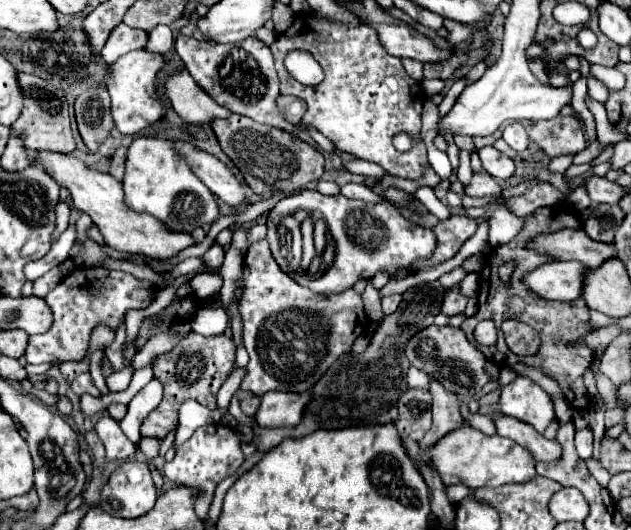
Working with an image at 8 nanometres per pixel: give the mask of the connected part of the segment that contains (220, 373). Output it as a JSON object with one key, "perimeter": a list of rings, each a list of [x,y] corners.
{"perimeter":[[[189,333],[169,353],[157,357],[153,363],[153,375],[163,383],[165,393],[159,407],[153,409],[141,423],[141,437],[165,439],[167,433],[173,427],[177,427],[177,411],[185,399],[195,399],[209,409],[217,409],[217,403],[215,403],[217,391],[225,383],[233,367],[235,367],[235,343],[227,335],[203,337],[197,333]]]}

